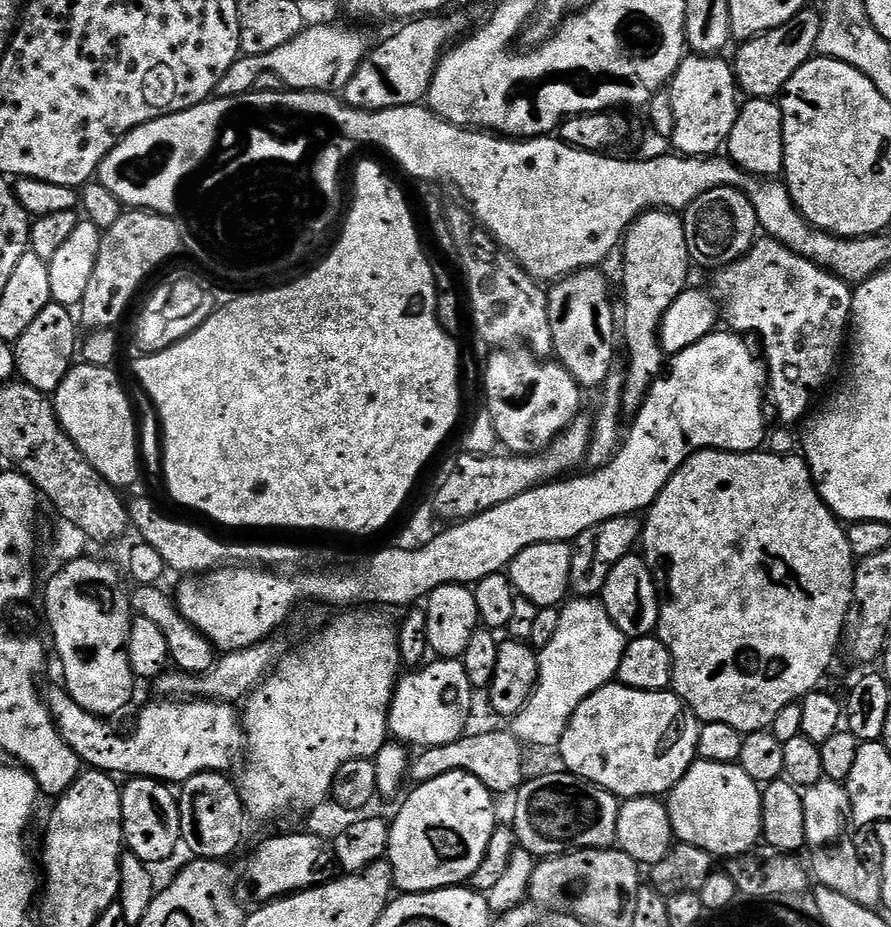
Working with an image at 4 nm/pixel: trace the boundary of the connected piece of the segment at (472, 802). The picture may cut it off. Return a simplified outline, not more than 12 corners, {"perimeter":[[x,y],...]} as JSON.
{"perimeter":[[469,772],[416,784],[388,830],[404,894],[463,885],[498,827]]}

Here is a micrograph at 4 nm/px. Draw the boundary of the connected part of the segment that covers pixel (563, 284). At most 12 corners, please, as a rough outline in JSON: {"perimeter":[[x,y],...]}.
{"perimeter":[[599,267],[547,289],[555,359],[584,390],[618,349]]}

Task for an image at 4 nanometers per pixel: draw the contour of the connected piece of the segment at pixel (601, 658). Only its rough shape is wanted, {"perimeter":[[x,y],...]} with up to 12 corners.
{"perimeter":[[569,599],[512,735],[555,749],[616,680],[628,640],[599,599]]}

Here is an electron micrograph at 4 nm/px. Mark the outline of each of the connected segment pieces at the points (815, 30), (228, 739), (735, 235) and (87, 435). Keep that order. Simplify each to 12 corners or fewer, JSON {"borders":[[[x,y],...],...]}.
{"borders":[[[820,14],[743,41],[734,67],[748,98],[776,98],[813,59]],[[63,686],[46,699],[81,765],[183,782],[227,773],[241,717],[222,700],[159,698],[123,736]],[[743,189],[707,191],[683,215],[689,257],[721,268],[758,238]],[[77,363],[60,427],[118,490],[140,476],[136,420],[111,367]]]}

